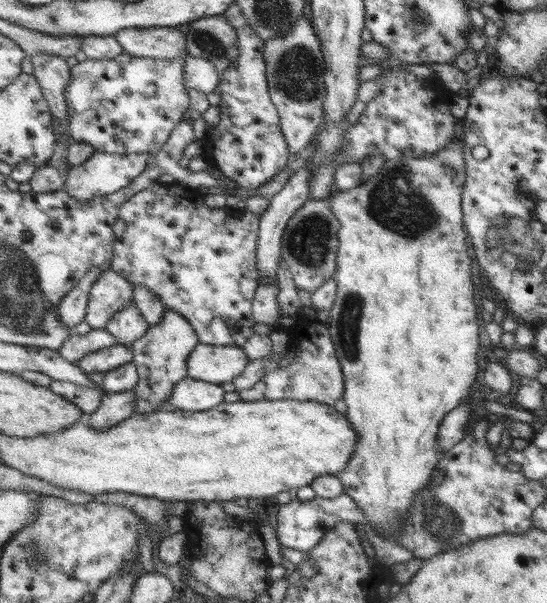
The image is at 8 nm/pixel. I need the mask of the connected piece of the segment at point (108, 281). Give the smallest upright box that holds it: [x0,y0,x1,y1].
[86,270,134,329]

